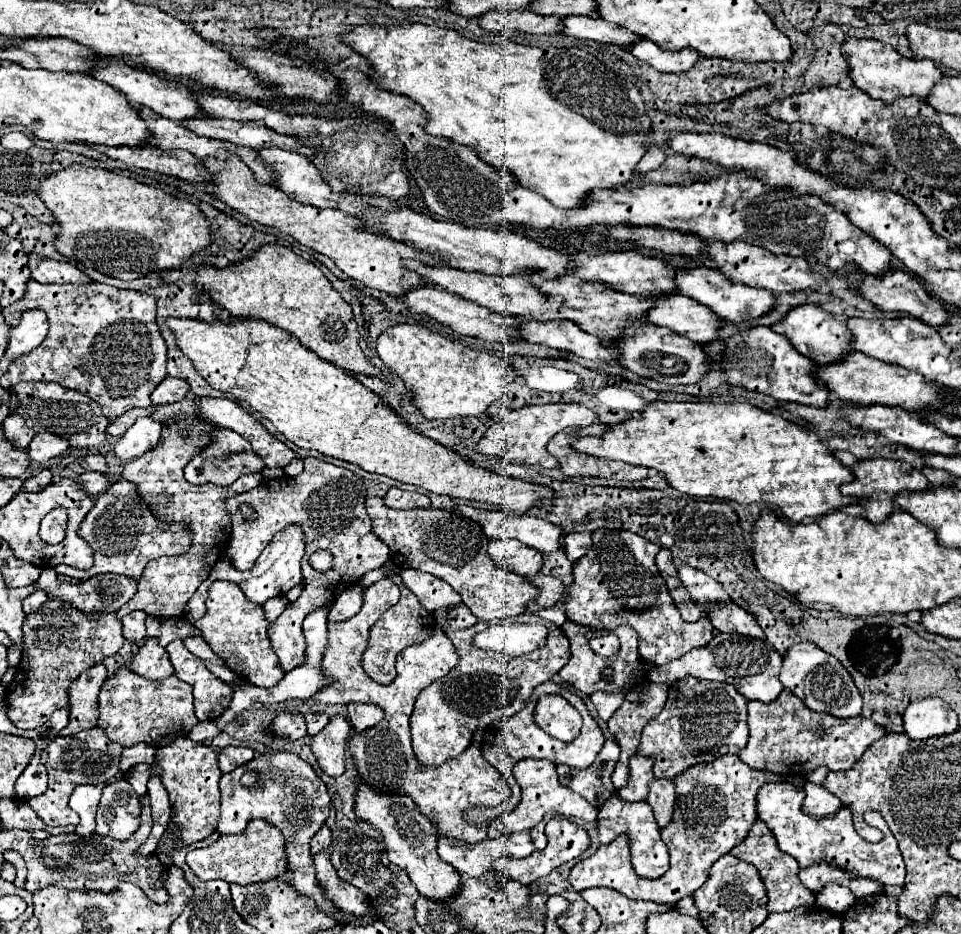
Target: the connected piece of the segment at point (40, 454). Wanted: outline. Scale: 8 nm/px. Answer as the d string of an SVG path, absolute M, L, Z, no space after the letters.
M38 433L30 441L30 447L26 451L28 451L28 457L34 463L44 463L44 461L50 461L52 457L62 455L66 449L68 449L66 439L60 439L60 437L52 435L52 433Z

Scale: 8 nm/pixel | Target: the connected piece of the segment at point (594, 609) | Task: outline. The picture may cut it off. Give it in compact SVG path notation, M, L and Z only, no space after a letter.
M598 529L592 533L594 547L574 563L574 583L570 587L570 595L566 597L566 617L574 623L582 623L582 627L596 629L616 629L618 625L630 625L638 633L638 649L640 655L654 665L664 665L672 659L682 657L684 653L692 651L694 647L702 647L712 639L712 623L704 615L696 623L686 623L678 615L678 607L668 595L668 589L656 569L654 557L660 551L658 545L646 541L644 537L630 533L630 531L604 531Z

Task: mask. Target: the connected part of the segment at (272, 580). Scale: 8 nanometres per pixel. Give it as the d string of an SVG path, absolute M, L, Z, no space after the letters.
M290 525L286 529L282 529L280 533L274 535L274 539L266 545L266 549L262 551L262 555L258 557L258 561L254 563L254 567L250 571L238 571L229 561L218 561L214 565L214 569L210 571L208 579L200 585L200 589L194 593L194 597L186 603L184 609L184 617L194 623L196 619L200 619L204 615L204 601L208 595L208 587L210 583L214 583L216 579L224 579L224 581L234 581L242 587L242 591L248 595L248 599L252 599L254 603L264 603L270 597L276 595L286 595L292 587L302 583L302 569L300 569L300 559L304 555L304 531L298 525Z

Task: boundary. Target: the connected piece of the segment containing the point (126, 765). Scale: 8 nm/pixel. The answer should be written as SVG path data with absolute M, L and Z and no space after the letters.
M136 743L134 747L126 747L122 751L122 755L124 755L124 759L122 759L122 771L126 773L136 763L152 763L154 761L154 753L156 753L156 749L146 745L146 743Z

